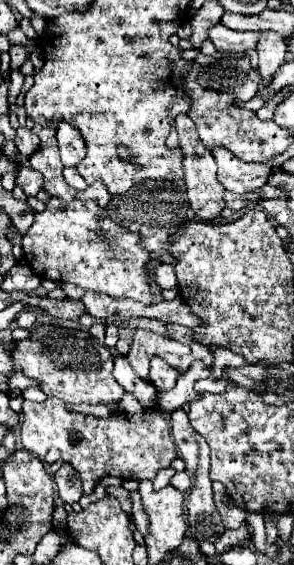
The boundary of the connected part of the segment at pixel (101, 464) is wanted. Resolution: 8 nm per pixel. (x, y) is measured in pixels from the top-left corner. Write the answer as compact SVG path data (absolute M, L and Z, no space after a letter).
M48 397L44 403L32 403L22 405L22 445L26 451L36 455L38 459L44 459L48 449L56 447L62 451L62 459L80 473L80 479L84 483L84 493L90 495L94 491L94 485L104 475L114 475L120 479L154 479L158 469L170 467L170 463L178 457L176 445L170 435L170 423L166 423L162 417L152 417L152 421L144 421L144 411L140 417L124 417L124 413L114 413L110 419L100 419L84 413L72 413L66 409L66 403L58 397Z

